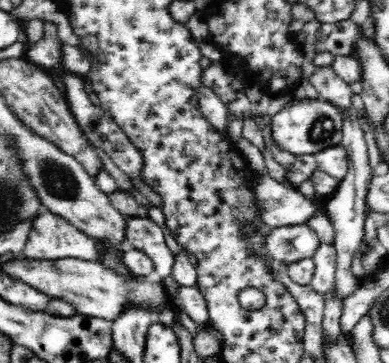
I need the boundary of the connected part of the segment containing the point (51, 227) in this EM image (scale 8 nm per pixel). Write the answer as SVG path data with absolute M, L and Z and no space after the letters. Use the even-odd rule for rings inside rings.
M42 210L32 223L23 250L28 259L82 259L98 261L95 240L64 218Z

